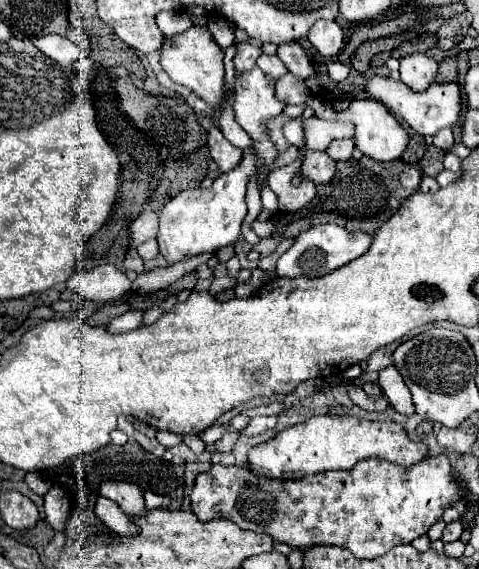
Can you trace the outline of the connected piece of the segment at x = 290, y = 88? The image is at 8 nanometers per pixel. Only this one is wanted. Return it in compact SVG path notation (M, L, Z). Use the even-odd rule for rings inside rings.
M284 74L276 80L276 96L284 100L286 104L306 104L306 100L312 96L310 88L304 84L304 80L296 78L294 74Z

